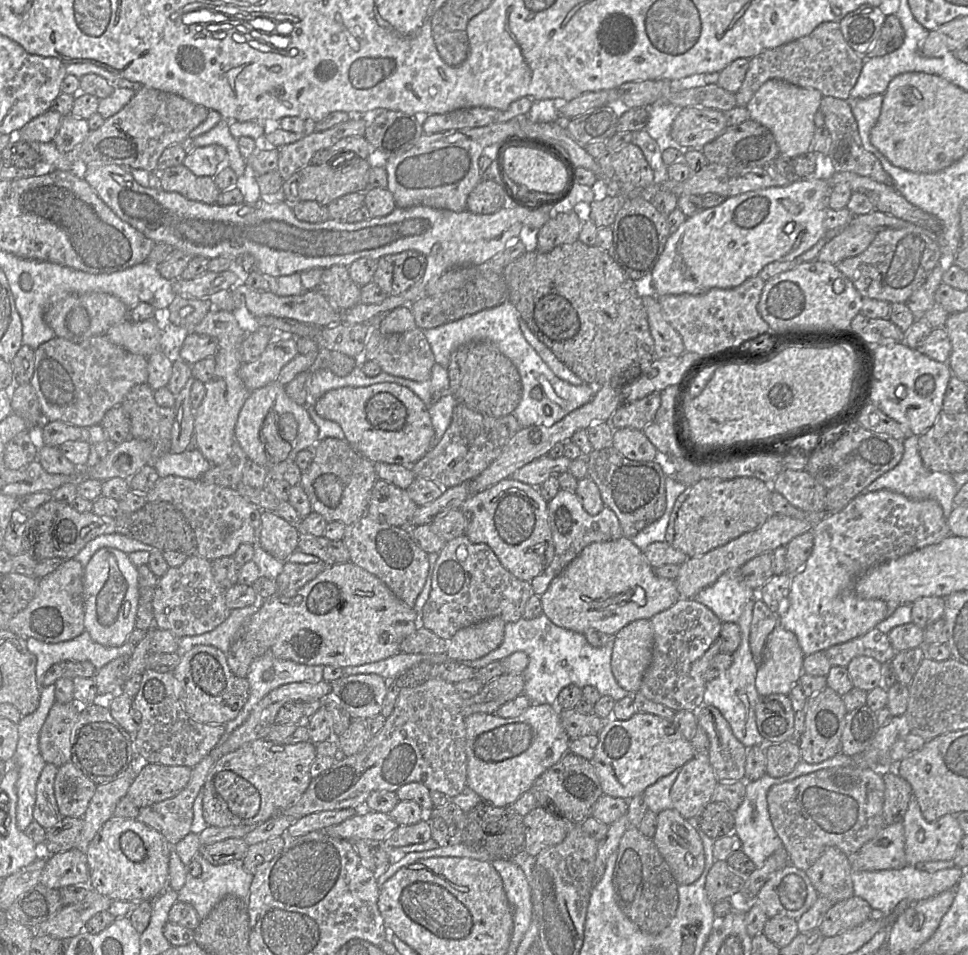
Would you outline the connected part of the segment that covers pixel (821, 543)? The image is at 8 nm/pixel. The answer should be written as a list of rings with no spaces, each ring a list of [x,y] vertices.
[[[880,490],[865,495],[857,495],[841,511],[828,515],[821,522],[813,526],[811,532],[814,537],[812,552],[805,565],[792,576],[790,591],[788,593],[786,602],[782,607],[782,612],[780,615],[778,615],[778,624],[780,624],[784,629],[791,631],[796,635],[799,646],[805,656],[812,653],[825,651],[831,646],[841,644],[864,635],[871,629],[875,628],[880,622],[888,618],[896,610],[898,606],[897,603],[886,602],[879,599],[864,599],[859,597],[855,592],[855,581],[859,576],[876,565],[885,563],[893,559],[897,559],[920,548],[936,544],[950,535],[947,519],[944,517],[942,508],[937,501],[930,499],[913,500],[905,497],[902,494],[898,494],[888,490]]]

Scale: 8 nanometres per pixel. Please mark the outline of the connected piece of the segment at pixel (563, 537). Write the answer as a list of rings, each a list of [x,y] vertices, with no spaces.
[[[560,489],[554,498],[547,502],[548,523],[554,543],[554,556],[550,564],[531,581],[533,592],[542,595],[556,577],[581,551],[592,542],[618,539],[623,536],[616,514],[608,507],[596,515],[591,515],[583,508],[575,492]]]

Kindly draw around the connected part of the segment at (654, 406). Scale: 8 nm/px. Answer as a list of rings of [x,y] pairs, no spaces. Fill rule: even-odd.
[[[652,392],[640,400],[621,405],[611,416],[614,429],[633,428],[643,430],[654,418],[661,404],[661,393]]]

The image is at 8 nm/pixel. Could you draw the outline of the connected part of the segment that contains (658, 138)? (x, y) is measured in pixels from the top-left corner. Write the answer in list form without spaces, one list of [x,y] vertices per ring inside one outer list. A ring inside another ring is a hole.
[[[664,96],[644,108],[649,114],[649,121],[643,130],[657,142],[662,151],[674,147],[671,127],[683,108],[668,103]]]

